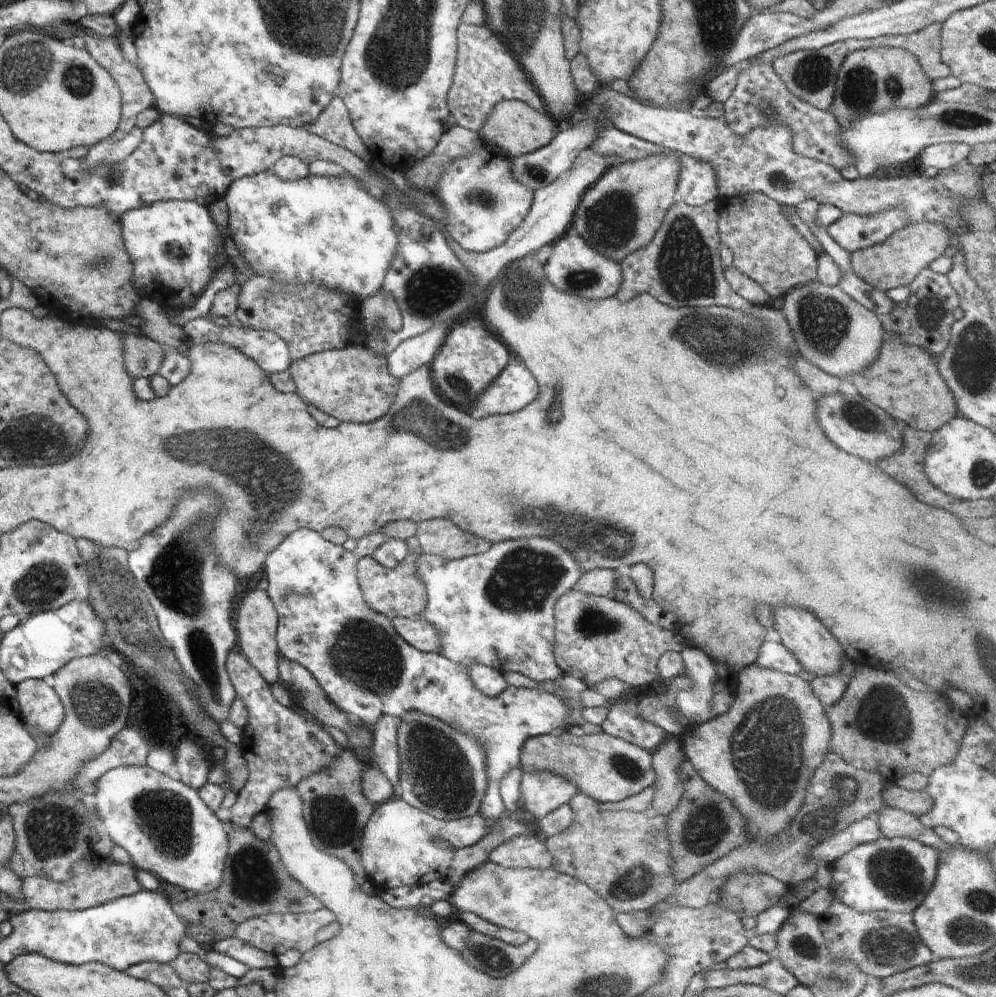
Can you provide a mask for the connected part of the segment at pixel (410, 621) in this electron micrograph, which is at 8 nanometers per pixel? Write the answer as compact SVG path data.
M395 617L391 620L396 633L409 646L426 653L442 652L442 634L434 624L421 617Z

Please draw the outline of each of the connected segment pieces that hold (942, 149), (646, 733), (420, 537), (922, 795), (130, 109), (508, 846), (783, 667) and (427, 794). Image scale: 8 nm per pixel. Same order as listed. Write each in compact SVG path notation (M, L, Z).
M958 142L934 144L920 152L916 162L920 160L920 164L918 165L926 171L950 170L955 168L962 160L967 160L970 150L972 150L972 147L968 146L968 144Z
M622 698L612 702L609 707L584 707L580 714L583 722L601 726L605 734L640 746L652 753L660 746L660 742L670 738L670 735L662 728L640 718L638 714L640 698Z
M448 518L428 520L418 524L416 536L422 553L440 556L445 560L480 555L490 549L490 542L468 534Z
M892 783L881 793L888 808L898 808L906 813L920 817L932 810L934 804L930 794L925 791L910 791Z
M90 31L86 32L84 41L86 42L85 50L88 50L92 58L114 78L114 81L120 86L120 90L122 90L122 118L120 118L120 126L118 126L116 132L112 134L114 140L120 140L120 138L124 138L126 134L131 133L131 131L138 126L136 118L138 118L144 110L153 107L155 100L147 86L146 80L143 78L142 72L138 70L136 65L130 64L130 62L126 62L126 60L122 58L122 52L120 52L119 46L122 41L119 42L117 40L117 35L105 38Z
M535 834L516 836L500 844L489 860L505 868L532 868L537 870L554 870L554 860L550 857L545 844Z
M776 636L770 637L762 644L760 653L753 664L760 666L760 669L768 668L792 675L798 675L804 670L802 664L794 658L794 654L789 652Z
M414 710L397 720L397 748L400 762L397 797L417 810L446 821L468 818L480 811L490 776L478 738Z

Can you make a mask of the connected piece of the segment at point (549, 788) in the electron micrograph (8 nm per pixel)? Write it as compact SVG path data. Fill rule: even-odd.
M548 770L542 772L523 772L520 782L520 796L524 798L522 808L526 809L537 820L546 814L570 802L578 790L570 780L552 774Z

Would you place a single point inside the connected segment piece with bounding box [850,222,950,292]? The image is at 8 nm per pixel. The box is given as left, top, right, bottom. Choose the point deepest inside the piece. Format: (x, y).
(895, 262)

